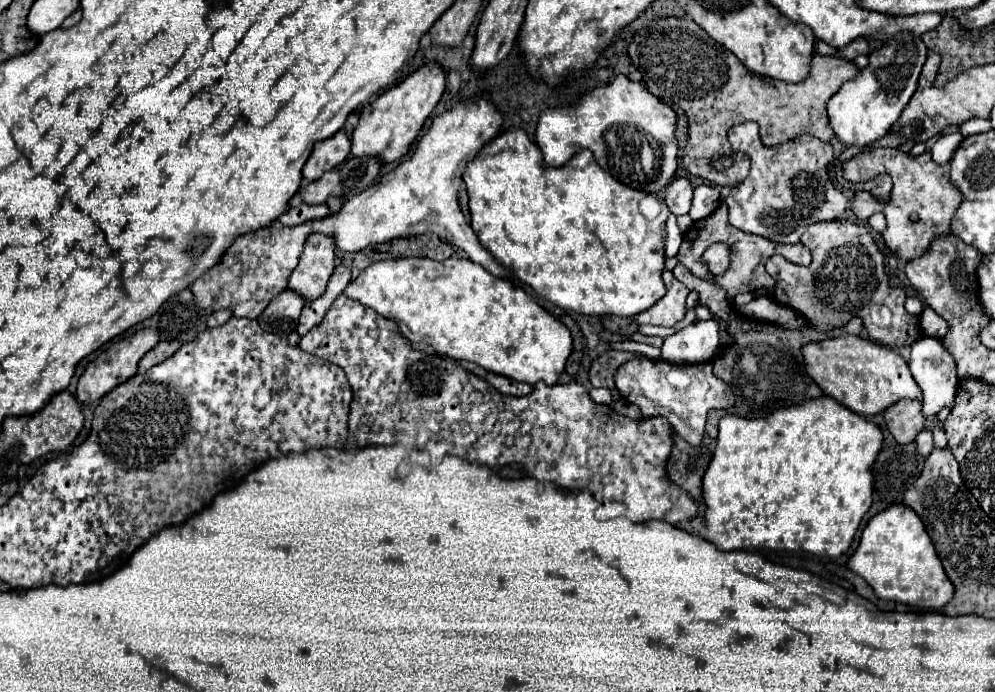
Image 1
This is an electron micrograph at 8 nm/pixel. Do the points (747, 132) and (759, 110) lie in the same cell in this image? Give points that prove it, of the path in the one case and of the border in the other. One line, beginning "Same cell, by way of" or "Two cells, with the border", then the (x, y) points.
Two cells, with the border (750, 160), (747, 155), (736, 153), (731, 148), (731, 143), (728, 139), (729, 128), (748, 121), (756, 122), (759, 125), (762, 143), (771, 147)

